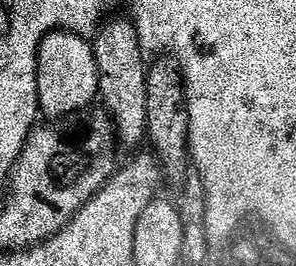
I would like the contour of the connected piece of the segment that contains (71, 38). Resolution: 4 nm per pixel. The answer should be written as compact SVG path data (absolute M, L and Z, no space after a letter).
M53 30L50 34L45 35L38 48L39 111L50 120L66 118L69 114L76 114L79 110L87 109L97 98L98 70L96 58L93 49L88 48L82 35L70 34L62 30Z

